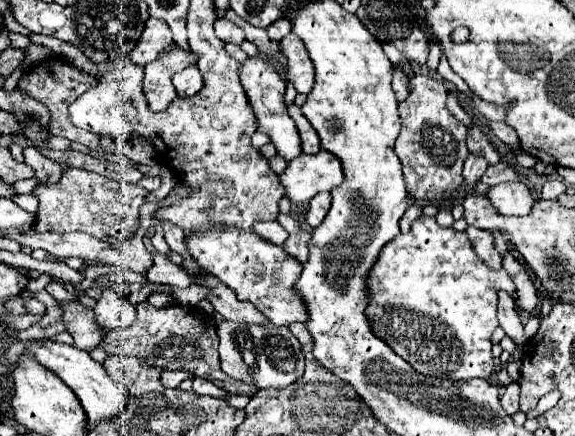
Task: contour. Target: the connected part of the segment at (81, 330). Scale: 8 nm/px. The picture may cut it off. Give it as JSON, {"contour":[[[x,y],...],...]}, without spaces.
{"contour":[[[79,300],[71,302],[57,302],[59,308],[63,310],[63,324],[67,332],[73,336],[73,346],[83,346],[83,350],[91,352],[99,346],[105,330],[95,322],[95,312],[93,308],[83,306]]]}

